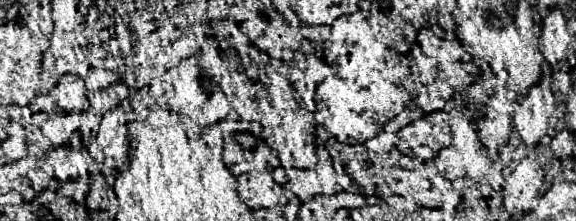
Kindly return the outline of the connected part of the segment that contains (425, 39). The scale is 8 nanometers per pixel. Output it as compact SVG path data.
M420 28L418 30L418 44L422 48L422 54L434 56L434 46L438 42L438 36L430 28Z

